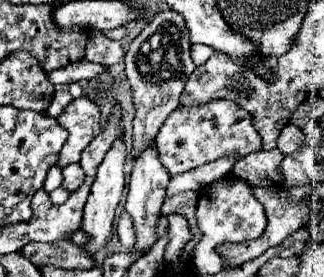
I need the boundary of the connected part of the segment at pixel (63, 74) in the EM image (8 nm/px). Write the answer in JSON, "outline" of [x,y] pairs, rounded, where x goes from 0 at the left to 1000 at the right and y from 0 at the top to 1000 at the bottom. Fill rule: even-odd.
{"outline":[[[259,209],[247,224],[228,224],[216,238],[167,253],[154,267],[154,296],[167,296],[167,303],[204,303],[204,296],[241,296],[241,289],[290,289],[290,282],[302,282],[321,260],[327,260],[327,238],[290,231],[290,224],[278,224],[278,217]]]}

